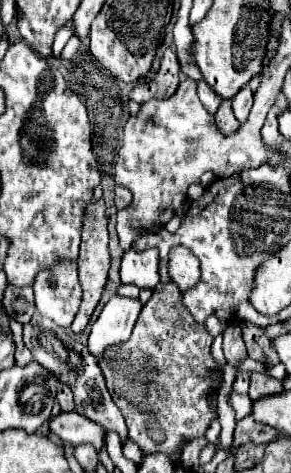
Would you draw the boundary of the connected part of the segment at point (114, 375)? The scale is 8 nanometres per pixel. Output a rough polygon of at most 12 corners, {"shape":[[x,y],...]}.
{"shape":[[160,283],[98,361],[146,455],[216,417],[214,337]]}

